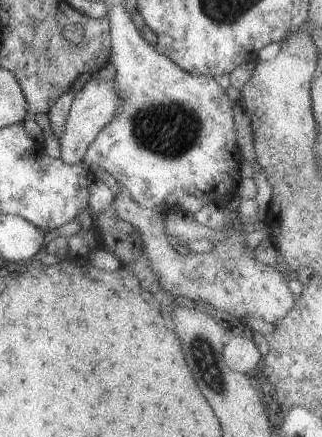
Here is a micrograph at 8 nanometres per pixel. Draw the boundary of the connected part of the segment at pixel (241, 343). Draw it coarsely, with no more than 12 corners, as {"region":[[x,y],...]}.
{"region":[[235,333],[223,349],[223,360],[247,374],[262,358],[252,337]]}

